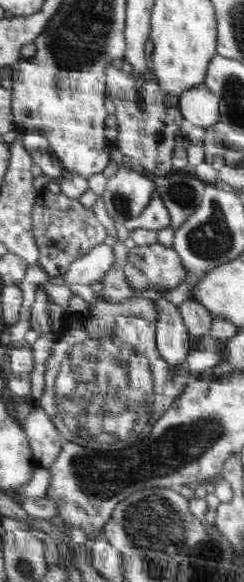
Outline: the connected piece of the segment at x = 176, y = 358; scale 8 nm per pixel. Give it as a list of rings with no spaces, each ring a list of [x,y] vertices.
[[[165,298],[155,300],[158,317],[156,322],[156,347],[161,358],[171,366],[185,363],[189,351],[189,335],[179,307]]]

